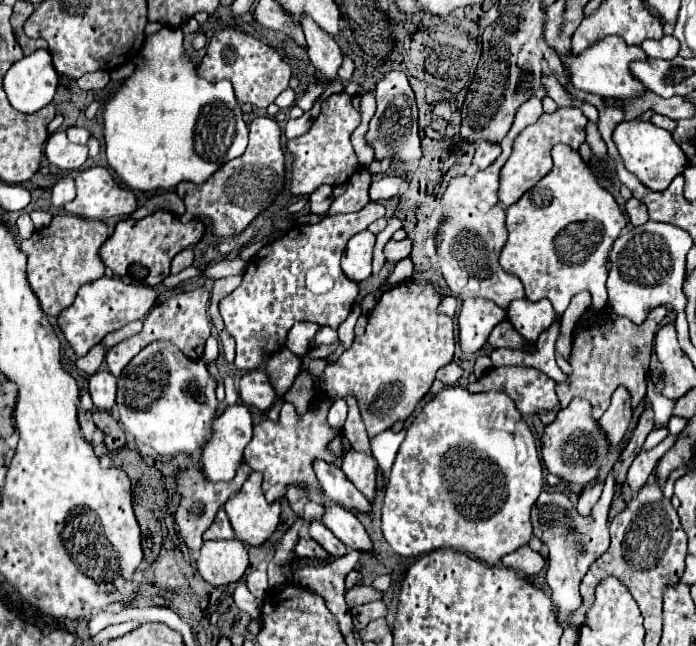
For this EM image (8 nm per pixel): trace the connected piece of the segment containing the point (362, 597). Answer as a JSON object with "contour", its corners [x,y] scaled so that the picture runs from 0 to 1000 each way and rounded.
{"contour":[[[513,907],[496,913],[496,929],[501,941],[545,929],[550,916],[540,915],[534,907]]]}

